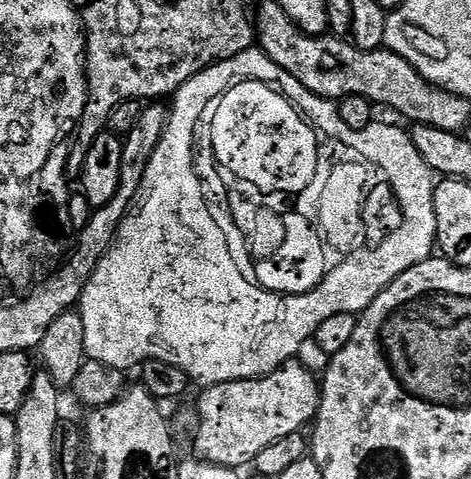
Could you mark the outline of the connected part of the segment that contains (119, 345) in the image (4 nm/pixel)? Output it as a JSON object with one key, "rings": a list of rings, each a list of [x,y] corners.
{"rings":[[[260,48],[245,50],[228,60],[217,62],[208,68],[204,68],[204,72],[189,78],[172,95],[171,102],[174,103],[169,103],[168,106],[164,136],[160,136],[160,144],[156,144],[156,152],[152,152],[152,156],[148,160],[148,168],[144,168],[144,180],[132,200],[130,211],[127,212],[125,220],[120,224],[116,240],[110,246],[110,251],[102,257],[100,264],[96,264],[96,272],[92,272],[92,276],[82,293],[82,301],[76,307],[84,320],[84,348],[86,349],[87,359],[98,361],[100,364],[110,365],[112,368],[123,372],[129,371],[129,366],[134,366],[134,368],[141,367],[142,363],[147,362],[150,358],[152,360],[160,360],[164,364],[176,364],[190,378],[191,383],[198,385],[199,382],[199,387],[202,388],[224,384],[225,382],[252,380],[253,378],[268,376],[272,372],[276,372],[276,368],[280,368],[284,363],[297,359],[301,355],[298,353],[301,352],[302,345],[305,342],[309,343],[313,339],[316,328],[320,328],[320,324],[324,324],[324,320],[328,320],[328,316],[340,316],[341,314],[357,316],[368,308],[366,294],[362,294],[362,286],[350,286],[350,290],[346,290],[346,282],[354,282],[354,278],[346,278],[346,274],[350,274],[350,266],[346,266],[346,270],[340,270],[335,265],[333,267],[334,278],[326,278],[326,290],[309,290],[306,294],[276,294],[258,285],[257,281],[251,280],[249,277],[246,279],[242,275],[242,270],[238,267],[238,262],[234,259],[233,252],[230,251],[230,242],[226,239],[226,234],[222,231],[221,224],[214,219],[213,212],[206,207],[206,202],[202,199],[204,186],[199,181],[194,181],[194,172],[190,168],[190,162],[194,155],[194,151],[190,149],[190,129],[192,129],[194,121],[197,121],[202,105],[205,105],[205,101],[209,98],[218,96],[218,90],[227,91],[226,82],[237,76],[246,76],[248,81],[254,80],[262,82],[264,85],[267,82],[274,82],[274,86],[278,86],[278,90],[286,90],[286,94],[290,94],[290,103],[292,105],[298,102],[298,94],[302,94],[302,102],[310,102],[310,114],[314,114],[314,94],[311,98],[306,98],[304,84],[300,84],[300,80],[296,80],[296,76],[292,76],[292,72],[284,72],[284,68],[280,68],[280,64],[276,64],[276,60],[269,58]]]}

